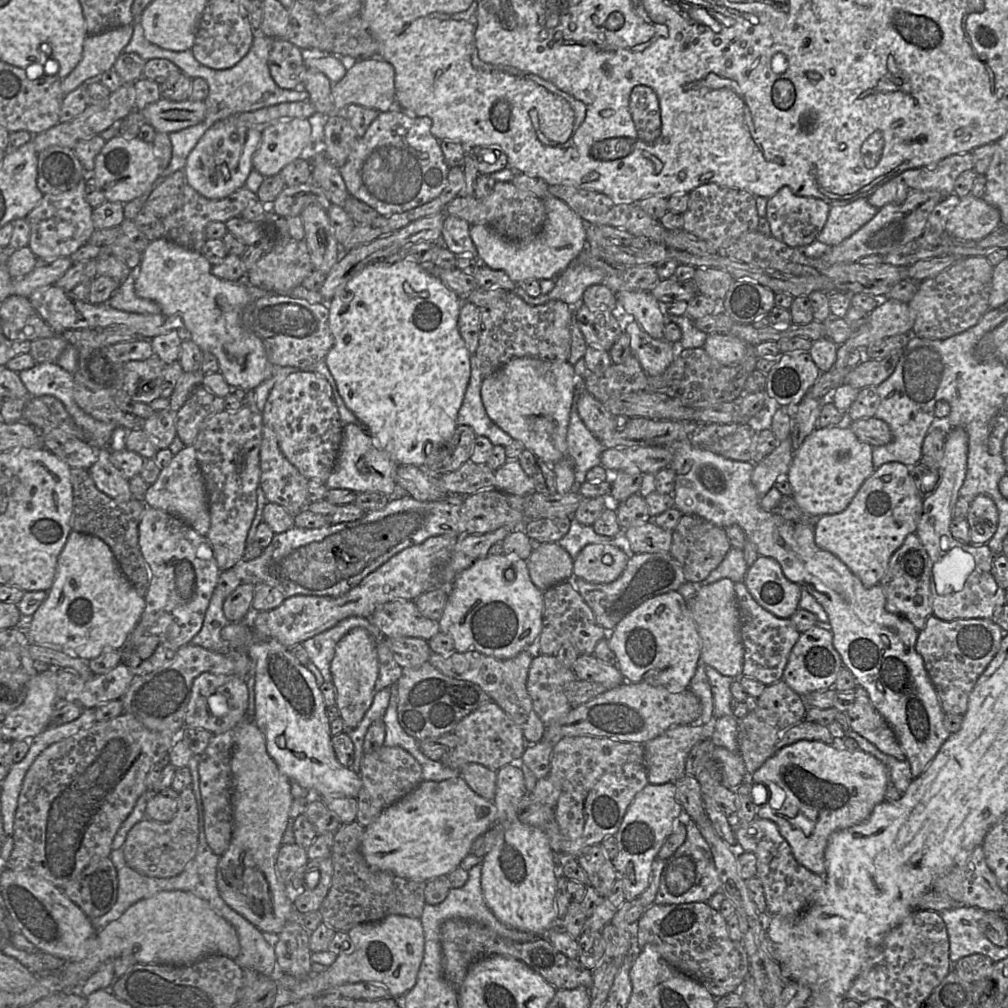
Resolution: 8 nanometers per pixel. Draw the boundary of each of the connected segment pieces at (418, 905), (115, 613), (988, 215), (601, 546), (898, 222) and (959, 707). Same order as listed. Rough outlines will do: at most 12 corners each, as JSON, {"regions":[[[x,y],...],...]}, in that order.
{"regions":[[[340,825],[322,923],[420,919],[427,881],[371,867],[365,827]],[[72,530],[31,643],[89,661],[145,608],[110,547]],[[960,199],[946,234],[977,241],[1001,225],[999,209]],[[604,543],[574,559],[574,578],[610,583],[631,553]],[[913,191],[831,247],[829,265],[885,256],[922,236],[942,199]],[[934,615],[915,648],[945,713],[965,714],[999,651],[992,619]]]}

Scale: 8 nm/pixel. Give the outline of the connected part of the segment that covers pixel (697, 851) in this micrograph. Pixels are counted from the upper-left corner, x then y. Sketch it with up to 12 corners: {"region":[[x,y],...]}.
{"region":[[690,817],[665,862],[654,904],[706,902],[722,888]]}

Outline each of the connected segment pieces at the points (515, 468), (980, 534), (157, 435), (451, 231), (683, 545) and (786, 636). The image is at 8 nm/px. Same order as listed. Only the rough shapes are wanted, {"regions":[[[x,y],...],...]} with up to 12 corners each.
{"regions":[[[518,460],[495,471],[495,488],[518,496],[536,492]],[[978,495],[968,515],[970,543],[987,544],[999,513],[987,495]],[[155,411],[142,428],[158,450],[177,436],[176,413]],[[446,215],[440,243],[456,256],[477,258],[470,224]],[[683,514],[670,553],[699,584],[731,547],[725,528]],[[734,589],[744,647],[742,675],[782,680],[800,632]]]}

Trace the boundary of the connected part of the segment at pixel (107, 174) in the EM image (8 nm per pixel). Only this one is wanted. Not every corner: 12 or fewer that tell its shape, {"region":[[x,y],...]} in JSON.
{"region":[[117,135],[91,176],[106,201],[151,192],[162,165],[152,144]]}

